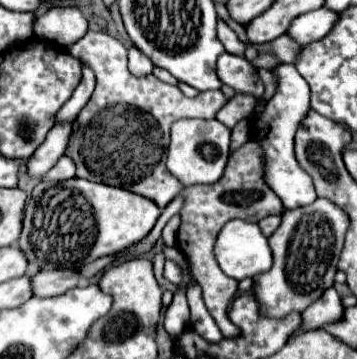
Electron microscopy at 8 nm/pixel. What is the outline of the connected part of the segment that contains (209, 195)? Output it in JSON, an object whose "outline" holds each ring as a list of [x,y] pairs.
{"outline":[[[256,141],[244,143],[230,157],[220,181],[216,181],[214,185],[194,185],[190,189],[184,189],[182,195],[184,195],[184,207],[180,211],[182,223],[178,229],[178,247],[182,249],[182,253],[186,253],[190,257],[192,275],[196,277],[198,285],[202,287],[202,297],[204,297],[206,309],[214,317],[222,335],[228,339],[240,337],[240,329],[230,323],[228,313],[226,313],[226,309],[232,303],[234,293],[238,289],[238,281],[226,277],[226,273],[220,269],[216,255],[214,255],[214,243],[216,243],[220,229],[230,219],[258,223],[262,217],[282,215],[282,211],[284,211],[278,195],[274,191],[270,191],[268,185],[262,181],[262,149],[260,149],[260,145]]]}

